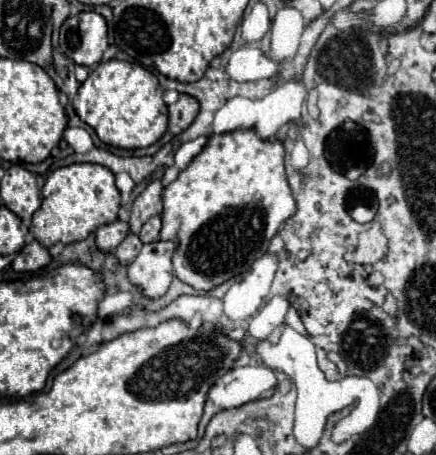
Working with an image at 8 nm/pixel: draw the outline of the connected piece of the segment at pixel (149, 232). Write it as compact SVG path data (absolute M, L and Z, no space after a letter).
M153 216L145 222L145 226L141 228L139 236L145 244L153 242L153 240L159 240L159 232L161 232L161 216Z

